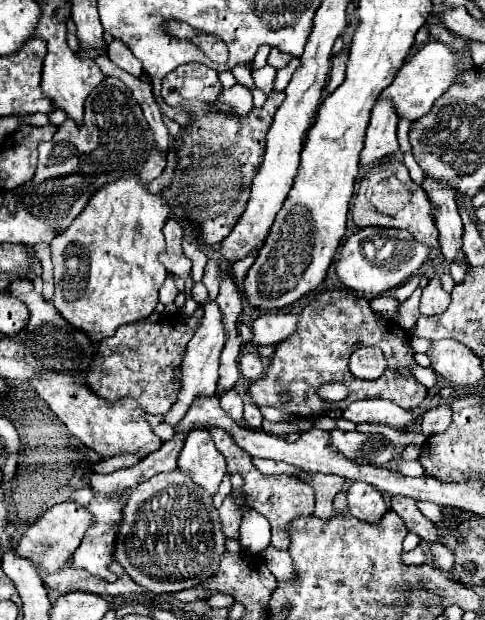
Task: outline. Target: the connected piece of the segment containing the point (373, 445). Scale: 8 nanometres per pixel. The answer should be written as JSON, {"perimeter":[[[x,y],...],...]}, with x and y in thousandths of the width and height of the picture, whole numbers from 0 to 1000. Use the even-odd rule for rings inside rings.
{"perimeter":[[[685,694],[680,719],[718,742],[730,742],[738,748],[771,748],[771,752],[800,752],[800,745],[816,732],[804,710],[796,710],[788,700]]]}

